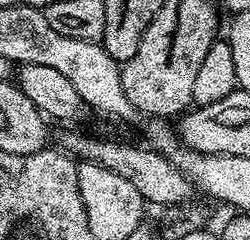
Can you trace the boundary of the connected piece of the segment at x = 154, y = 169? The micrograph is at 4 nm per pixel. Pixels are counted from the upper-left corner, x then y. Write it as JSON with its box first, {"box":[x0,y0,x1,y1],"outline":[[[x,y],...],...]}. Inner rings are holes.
{"box":[58,132,193,206],"outline":[[[63,132],[59,136],[58,147],[70,154],[76,161],[105,166],[107,170],[113,170],[115,174],[121,174],[121,178],[129,178],[133,186],[141,193],[144,201],[160,206],[182,204],[193,192],[192,185],[187,176],[177,166],[164,158],[150,146],[138,148],[135,144],[121,144],[117,140],[101,140],[97,136],[86,136],[83,132]]]}

